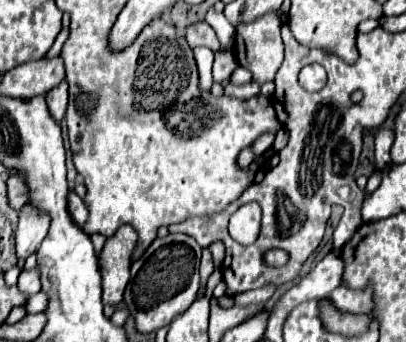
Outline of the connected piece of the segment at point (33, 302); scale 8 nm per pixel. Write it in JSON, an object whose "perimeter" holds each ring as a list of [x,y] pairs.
{"perimeter":[[[40,291],[38,294],[29,298],[26,304],[27,314],[36,314],[44,312],[46,309],[48,298],[46,294]]]}

